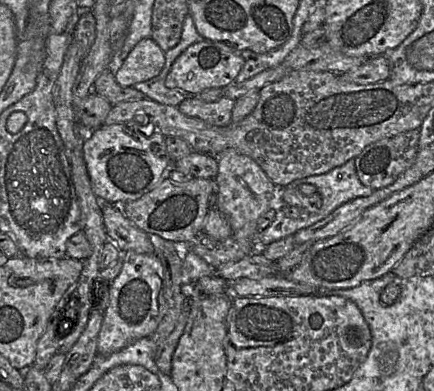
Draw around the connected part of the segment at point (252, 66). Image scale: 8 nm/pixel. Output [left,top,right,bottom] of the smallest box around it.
[235,35,294,83]

